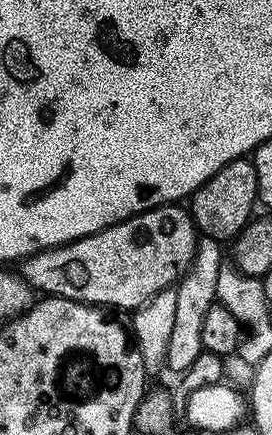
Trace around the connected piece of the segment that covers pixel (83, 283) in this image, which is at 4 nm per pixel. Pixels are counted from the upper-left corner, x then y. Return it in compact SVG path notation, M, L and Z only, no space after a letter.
M182 204L158 205L88 237L24 257L17 272L32 290L40 289L43 295L84 301L111 311L135 311L186 276L195 258L196 240L195 223Z

